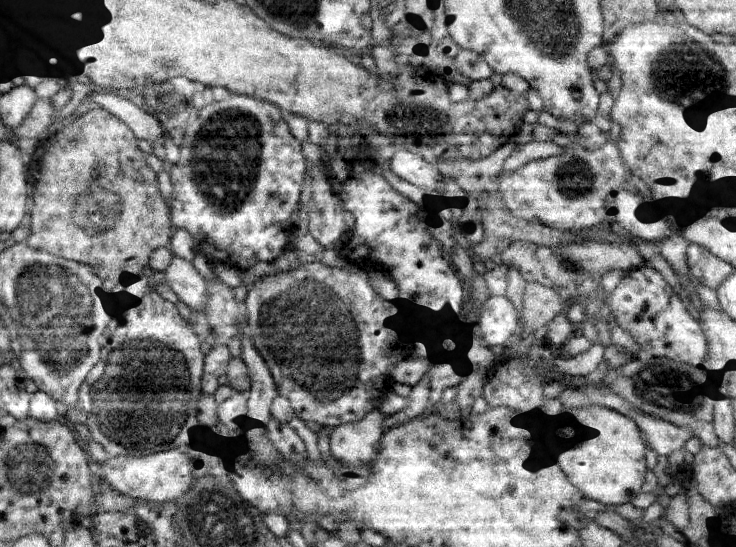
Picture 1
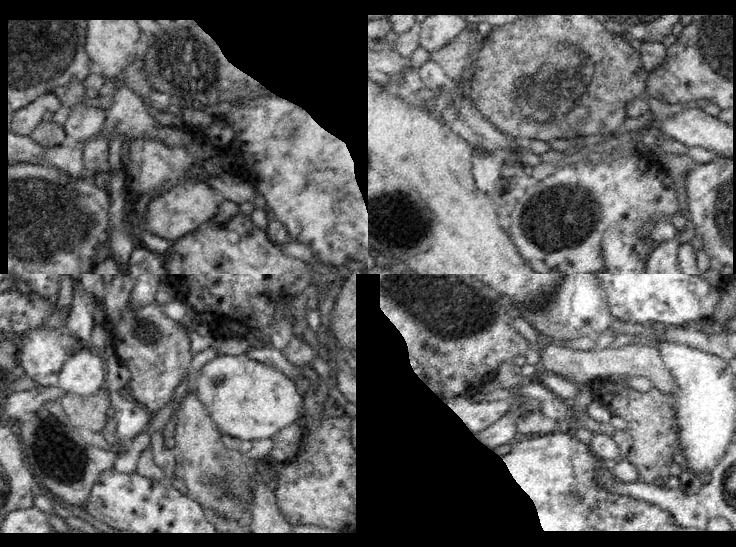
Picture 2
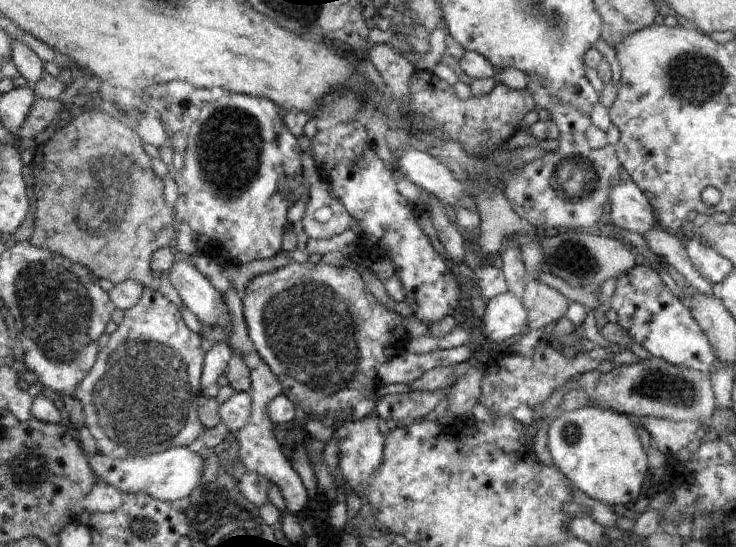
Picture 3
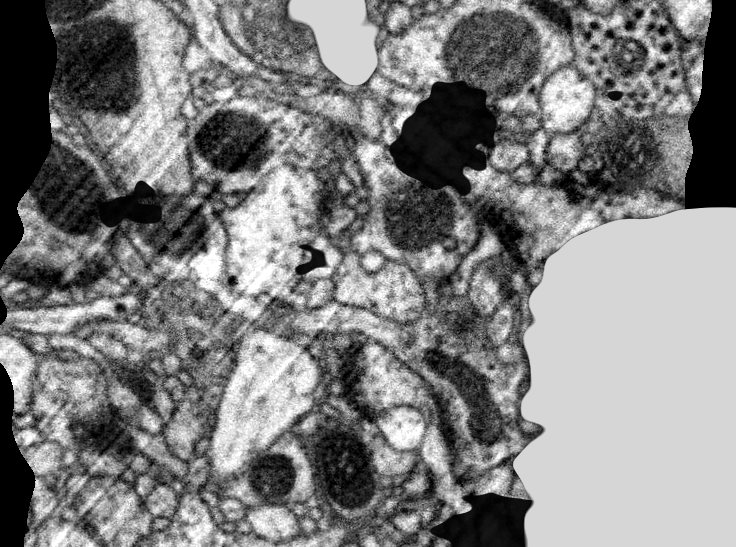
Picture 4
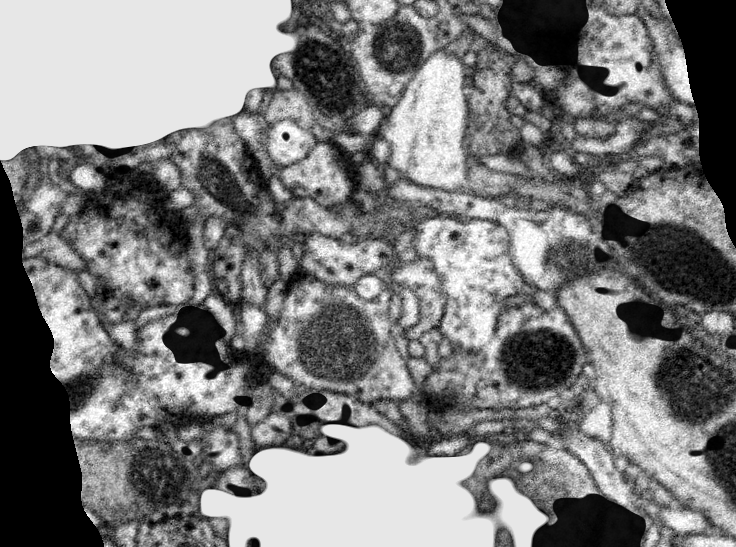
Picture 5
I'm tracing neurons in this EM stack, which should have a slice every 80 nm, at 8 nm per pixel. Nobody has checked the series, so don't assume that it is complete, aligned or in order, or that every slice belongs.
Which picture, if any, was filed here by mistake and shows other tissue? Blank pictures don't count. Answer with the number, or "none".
none

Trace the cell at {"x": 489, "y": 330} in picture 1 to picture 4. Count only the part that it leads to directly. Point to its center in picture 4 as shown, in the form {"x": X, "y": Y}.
{"x": 404, "y": 426}

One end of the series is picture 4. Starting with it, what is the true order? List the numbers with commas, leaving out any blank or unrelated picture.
4, 5, 2, 3, 1

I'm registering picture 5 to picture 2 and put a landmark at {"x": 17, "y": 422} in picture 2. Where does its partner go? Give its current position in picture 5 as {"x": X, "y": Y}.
{"x": 359, "y": 108}

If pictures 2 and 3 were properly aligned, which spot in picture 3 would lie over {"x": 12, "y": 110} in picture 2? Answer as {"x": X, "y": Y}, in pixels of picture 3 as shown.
{"x": 202, "y": 351}

